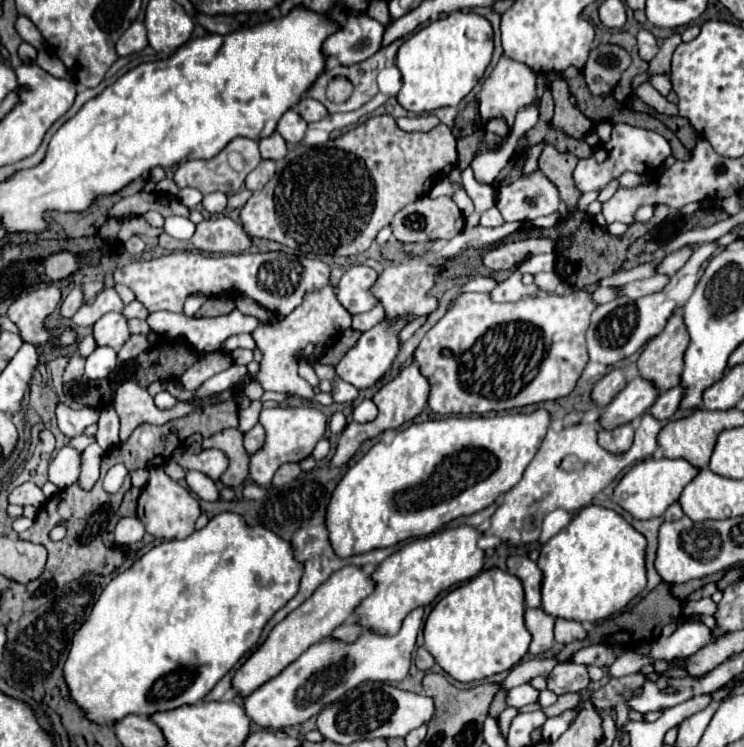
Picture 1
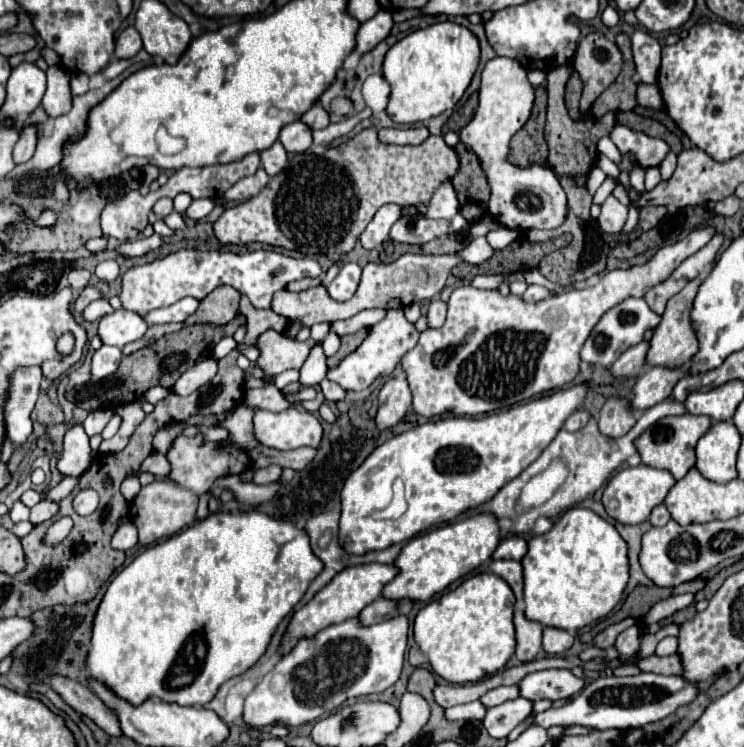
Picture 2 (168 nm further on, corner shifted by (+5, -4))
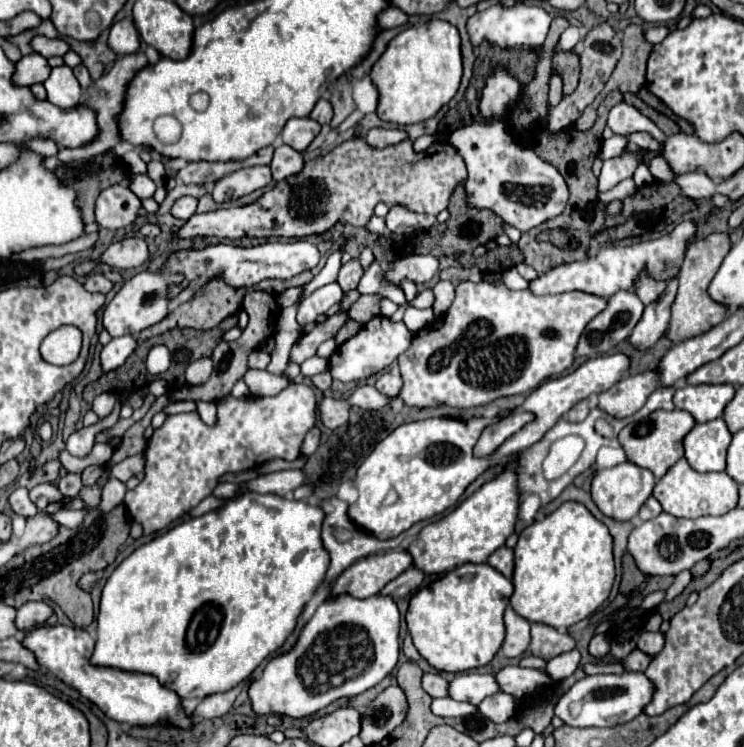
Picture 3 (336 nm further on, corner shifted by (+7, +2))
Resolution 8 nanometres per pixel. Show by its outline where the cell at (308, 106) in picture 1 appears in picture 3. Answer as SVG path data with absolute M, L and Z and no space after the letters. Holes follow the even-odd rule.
M320 99L316 103L316 107L312 109L310 117L314 121L318 121L318 123L330 123L330 119L332 119L332 105L330 105L330 101L328 99Z

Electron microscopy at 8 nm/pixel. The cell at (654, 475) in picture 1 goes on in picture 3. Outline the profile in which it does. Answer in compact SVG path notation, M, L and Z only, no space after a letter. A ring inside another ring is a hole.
M620 463L616 467L596 471L590 483L590 495L592 495L592 501L606 517L612 517L616 521L630 521L638 513L642 503L652 495L654 485L656 485L656 479L648 469L636 467L632 463Z

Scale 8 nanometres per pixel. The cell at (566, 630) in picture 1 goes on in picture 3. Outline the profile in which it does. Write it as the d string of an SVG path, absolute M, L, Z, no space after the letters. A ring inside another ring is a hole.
M534 623L530 629L530 653L550 661L552 657L574 649L574 639L568 633L558 633L554 627Z

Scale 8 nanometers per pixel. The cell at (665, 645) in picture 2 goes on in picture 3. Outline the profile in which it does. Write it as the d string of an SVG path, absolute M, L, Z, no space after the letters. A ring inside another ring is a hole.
M642 631L642 635L638 637L636 647L648 655L656 655L660 653L664 645L664 635L662 633L650 633L650 631Z

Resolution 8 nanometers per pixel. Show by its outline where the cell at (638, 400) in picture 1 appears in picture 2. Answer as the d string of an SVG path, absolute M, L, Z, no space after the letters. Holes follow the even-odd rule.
M652 367L644 375L640 375L632 389L630 409L646 411L648 407L666 401L672 393L672 387L678 383L680 377L686 373L682 369L668 369L668 367Z

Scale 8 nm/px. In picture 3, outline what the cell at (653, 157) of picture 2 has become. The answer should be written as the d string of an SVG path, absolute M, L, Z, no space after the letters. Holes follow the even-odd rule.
M622 101L610 109L608 127L618 135L628 135L634 131L648 131L650 135L654 135L654 139L658 143L666 141L666 135L656 127L656 123L650 121L640 109L636 109L634 105L630 105L626 101Z

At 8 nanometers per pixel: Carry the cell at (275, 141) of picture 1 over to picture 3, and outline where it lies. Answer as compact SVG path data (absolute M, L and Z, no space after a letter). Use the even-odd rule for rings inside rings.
M278 145L276 147L276 153L274 153L274 159L270 163L272 167L272 173L274 173L274 181L282 181L282 179L288 179L290 175L298 175L302 173L304 169L304 155L294 151L292 147L288 145Z

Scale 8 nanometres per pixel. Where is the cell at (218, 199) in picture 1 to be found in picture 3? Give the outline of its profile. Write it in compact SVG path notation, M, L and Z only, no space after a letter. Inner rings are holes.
M180 197L180 199L172 205L170 215L174 215L176 219L186 221L186 219L190 219L190 217L194 215L196 205L198 205L198 199L194 199L194 197Z

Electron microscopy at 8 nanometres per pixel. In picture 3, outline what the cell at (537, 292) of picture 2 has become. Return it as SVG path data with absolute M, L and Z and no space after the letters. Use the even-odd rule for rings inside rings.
M688 219L674 227L674 231L652 239L652 241L638 241L634 245L608 245L598 251L596 257L588 257L584 261L562 263L548 273L540 275L538 279L530 281L530 291L536 295L548 293L566 293L566 291L584 291L596 297L608 299L616 291L632 291L636 289L636 279L642 271L646 271L654 281L670 281L680 273L680 267L686 257L686 249L694 241L698 233L698 223Z

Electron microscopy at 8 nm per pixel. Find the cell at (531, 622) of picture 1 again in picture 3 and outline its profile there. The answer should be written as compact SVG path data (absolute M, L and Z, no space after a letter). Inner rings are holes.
M512 607L504 611L504 625L506 625L506 639L502 643L504 657L520 657L526 653L530 645L530 623L520 617Z

